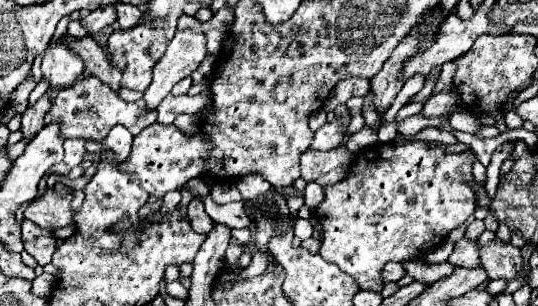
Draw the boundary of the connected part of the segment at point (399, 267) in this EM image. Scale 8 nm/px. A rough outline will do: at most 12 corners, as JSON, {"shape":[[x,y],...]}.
{"shape":[[403,263],[385,265],[383,279],[397,283],[407,275]]}

